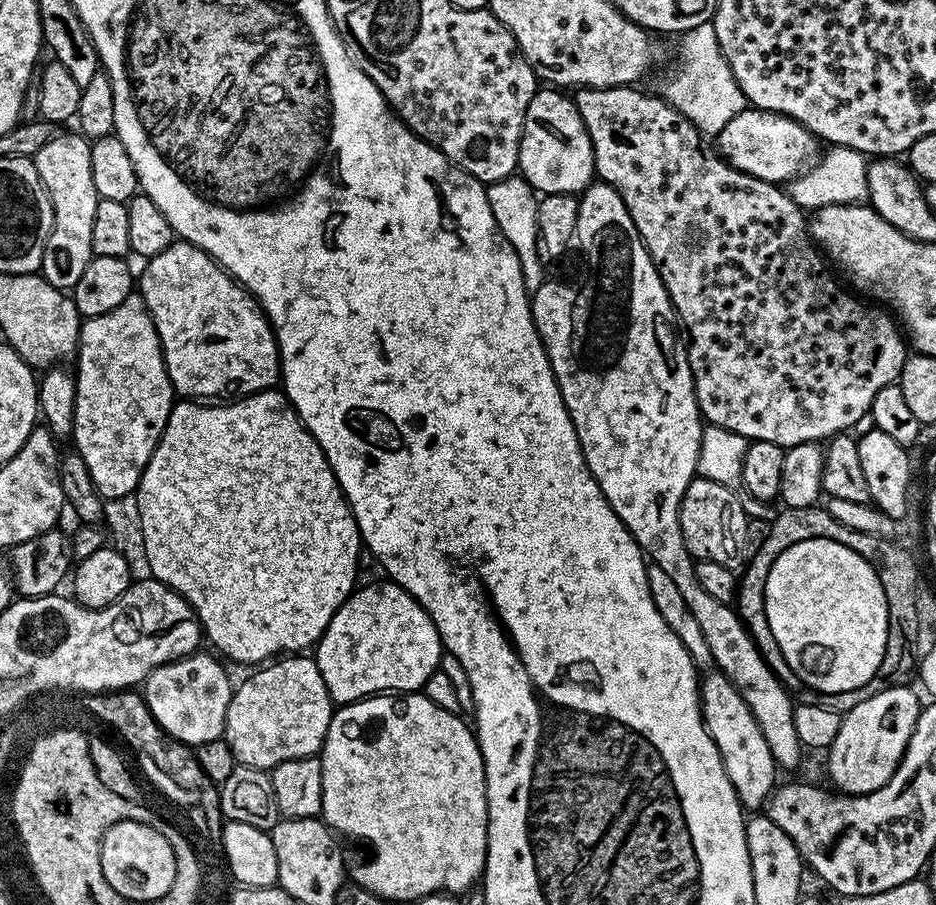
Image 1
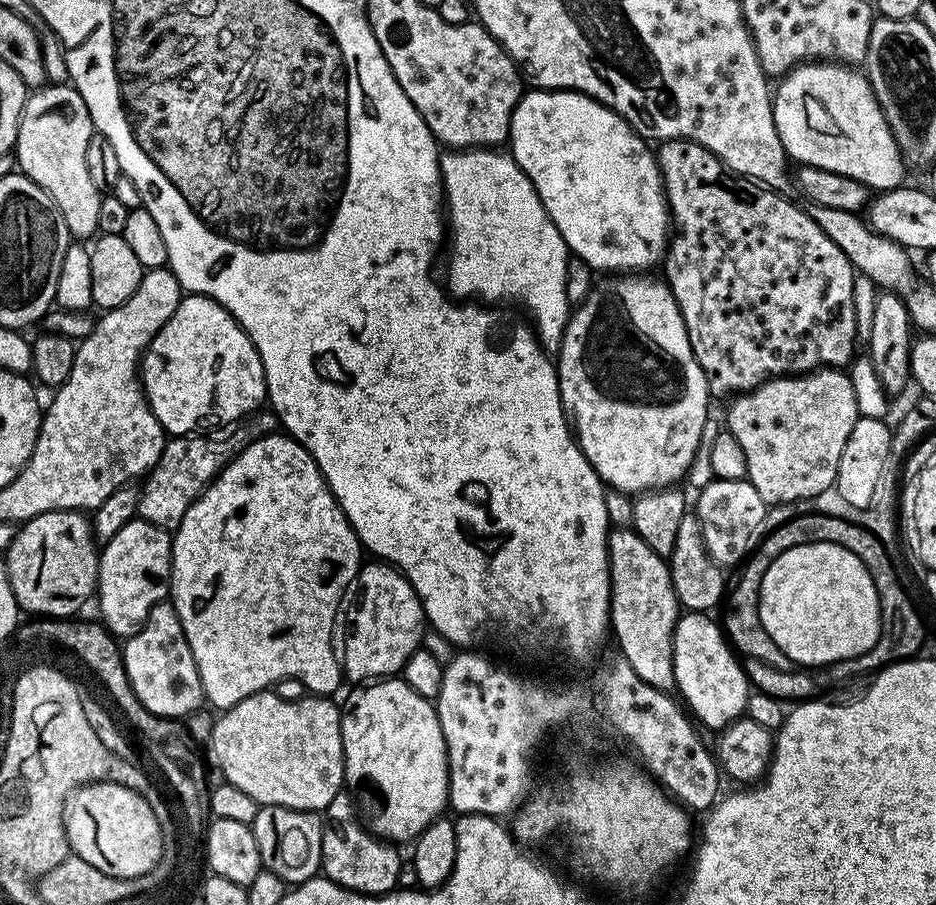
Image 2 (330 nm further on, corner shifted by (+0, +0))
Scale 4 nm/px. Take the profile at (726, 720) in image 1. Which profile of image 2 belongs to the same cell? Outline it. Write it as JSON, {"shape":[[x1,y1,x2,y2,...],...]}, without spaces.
{"shape":[[685,611,676,622,672,657,676,692,684,695,687,711,706,727,719,730,745,715,750,683,741,661,736,661,737,653,730,647,723,627,712,618,703,612]]}

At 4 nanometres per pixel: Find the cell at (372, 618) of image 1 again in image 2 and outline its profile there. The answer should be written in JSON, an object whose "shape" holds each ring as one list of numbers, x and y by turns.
{"shape":[[387,562,372,563,376,564,365,563,361,567,356,576,354,591,342,612,342,672,347,679,349,676,350,679,356,680,352,682,375,682,381,678,395,677,403,669,404,663,421,648,426,633,424,607,412,589,411,582,399,568]]}

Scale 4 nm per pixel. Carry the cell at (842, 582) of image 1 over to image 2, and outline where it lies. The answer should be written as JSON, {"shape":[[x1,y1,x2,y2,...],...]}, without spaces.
{"shape":[[807,544,786,550,766,570,760,587,760,617,766,634,788,655,796,666,827,666,839,660,853,659,864,655,878,642,880,616,878,594,874,582,850,554,850,550,833,544]]}

